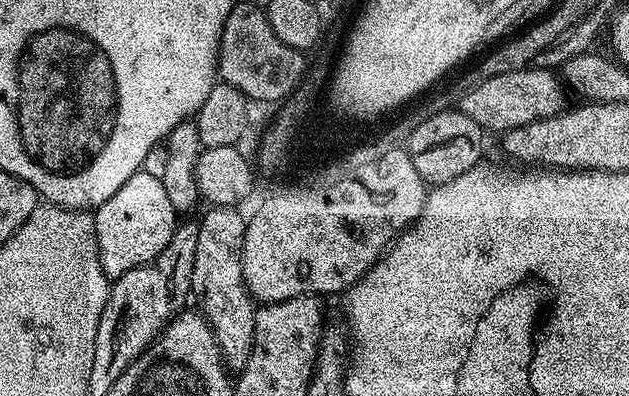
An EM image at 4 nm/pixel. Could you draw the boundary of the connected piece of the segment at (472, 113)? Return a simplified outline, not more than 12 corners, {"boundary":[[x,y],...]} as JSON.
{"boundary":[[552,69],[499,73],[458,101],[482,129],[508,132],[566,109]]}

